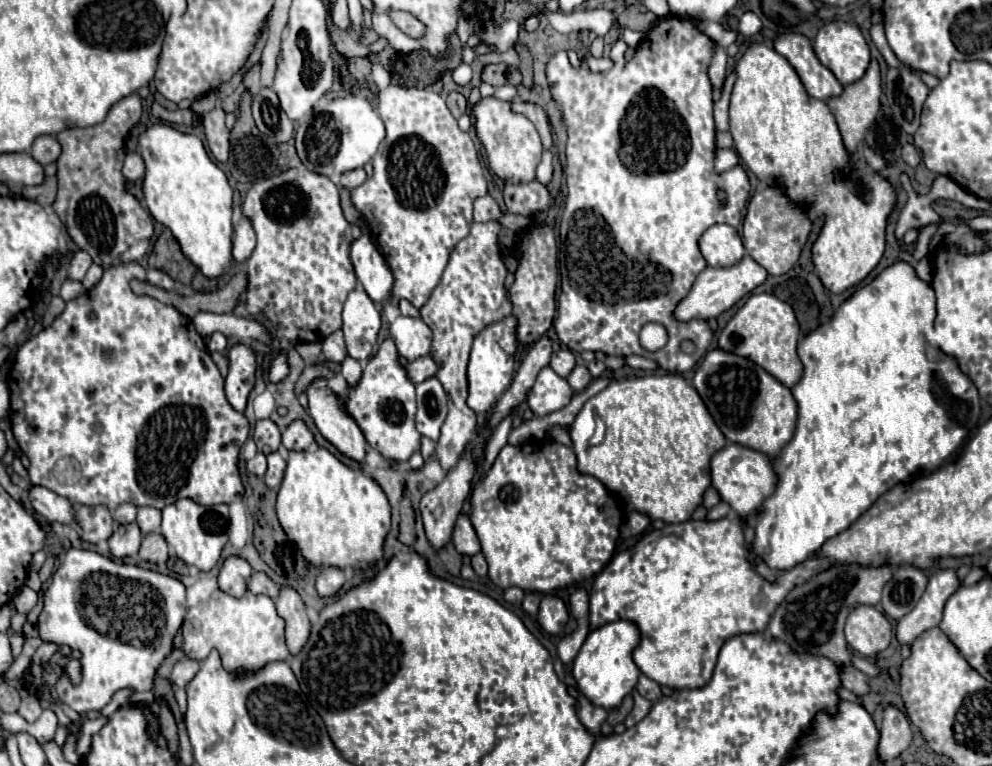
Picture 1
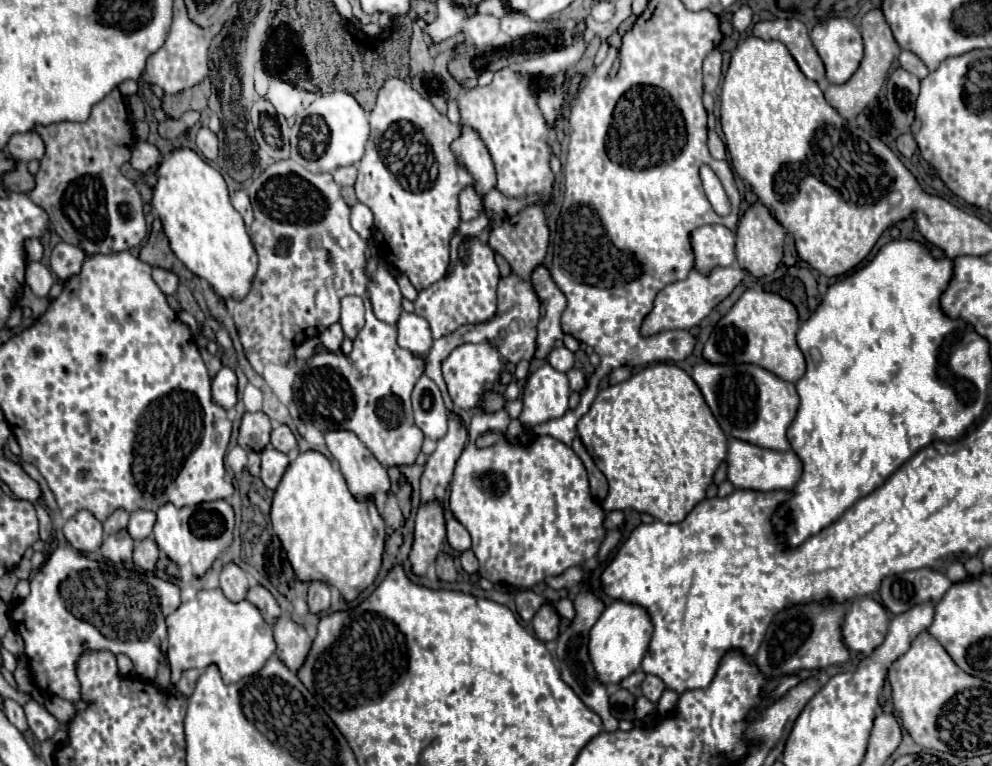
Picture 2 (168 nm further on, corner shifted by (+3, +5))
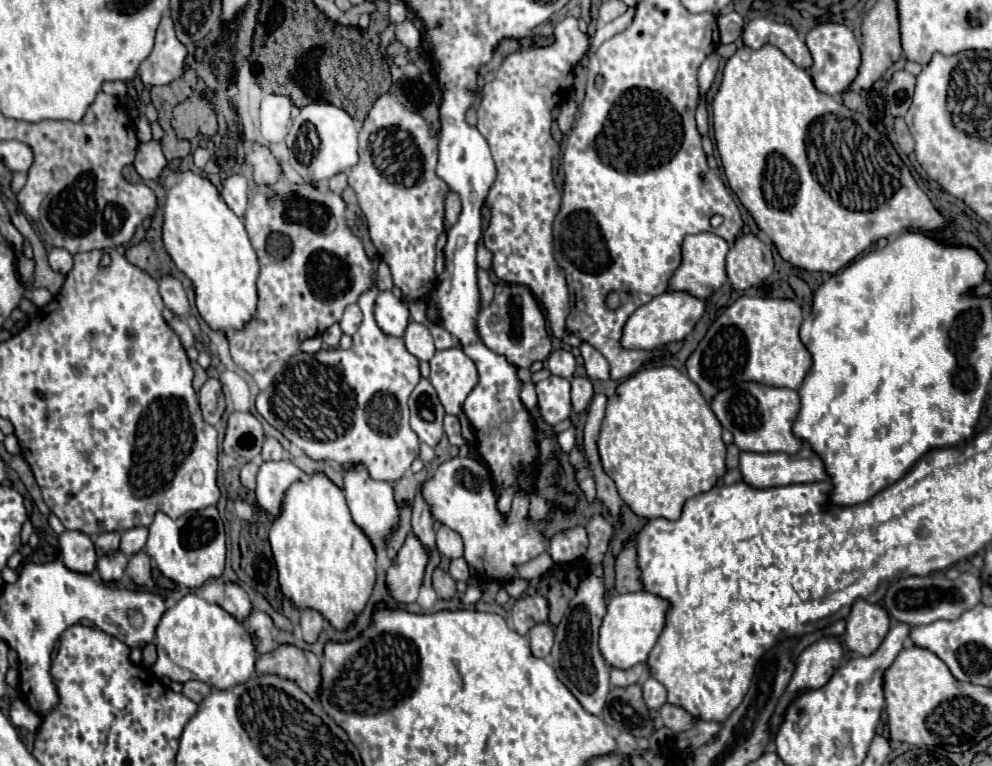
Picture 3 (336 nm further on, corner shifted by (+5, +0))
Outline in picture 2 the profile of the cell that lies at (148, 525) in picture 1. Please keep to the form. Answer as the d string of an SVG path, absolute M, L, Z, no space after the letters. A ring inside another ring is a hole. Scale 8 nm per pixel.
M136 510L130 514L130 524L128 524L128 532L134 540L142 540L148 538L152 534L152 526L154 526L156 514L152 510Z

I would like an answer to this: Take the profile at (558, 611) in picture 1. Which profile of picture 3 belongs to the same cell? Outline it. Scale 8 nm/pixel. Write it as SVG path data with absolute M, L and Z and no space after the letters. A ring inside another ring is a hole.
M538 623L530 629L528 633L530 639L530 647L534 657L548 657L550 649L554 645L554 631L550 627L550 623Z

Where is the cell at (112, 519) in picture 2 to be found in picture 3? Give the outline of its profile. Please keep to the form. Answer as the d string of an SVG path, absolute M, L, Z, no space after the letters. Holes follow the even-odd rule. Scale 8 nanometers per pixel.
M102 533L94 541L94 547L96 547L98 555L108 555L110 551L116 551L118 545L120 545L120 535L118 533Z

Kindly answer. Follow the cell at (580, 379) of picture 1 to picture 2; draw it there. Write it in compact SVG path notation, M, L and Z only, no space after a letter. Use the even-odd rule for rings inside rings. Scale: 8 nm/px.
M578 368L568 370L566 376L568 376L568 380L570 380L570 388L572 388L572 390L576 390L576 392L582 392L582 390L584 390L584 386L586 386L586 376L584 376Z

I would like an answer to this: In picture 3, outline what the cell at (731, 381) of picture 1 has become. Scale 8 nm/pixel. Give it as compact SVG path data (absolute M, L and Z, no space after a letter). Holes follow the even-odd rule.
M746 381L720 391L710 407L722 427L734 435L734 443L740 447L740 451L796 453L804 445L804 441L792 433L792 423L800 411L800 397L794 389L778 389Z

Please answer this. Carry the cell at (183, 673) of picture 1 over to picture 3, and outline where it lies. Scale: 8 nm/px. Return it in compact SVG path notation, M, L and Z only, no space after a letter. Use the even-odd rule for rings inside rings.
M188 681L188 683L184 683L182 693L184 693L188 699L192 699L194 703L202 703L202 699L210 693L210 685L206 685L206 683L202 683L202 681Z

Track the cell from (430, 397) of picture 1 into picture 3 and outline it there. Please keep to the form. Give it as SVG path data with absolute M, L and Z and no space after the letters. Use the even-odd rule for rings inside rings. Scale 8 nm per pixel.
M420 379L420 383L410 393L408 405L410 405L410 427L420 437L420 441L428 443L430 447L436 447L444 435L442 419L446 413L428 379Z

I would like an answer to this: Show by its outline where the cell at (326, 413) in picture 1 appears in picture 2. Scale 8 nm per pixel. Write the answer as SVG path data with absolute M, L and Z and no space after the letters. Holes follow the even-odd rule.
M328 430L324 432L324 438L356 498L370 498L376 490L388 492L390 480L386 470L356 434L350 430Z

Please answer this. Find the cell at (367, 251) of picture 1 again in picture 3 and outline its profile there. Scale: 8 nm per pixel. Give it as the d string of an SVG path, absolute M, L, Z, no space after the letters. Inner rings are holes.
M382 291L376 297L374 315L378 327L392 337L402 337L410 319L408 303L404 299L398 299L392 295L392 291Z

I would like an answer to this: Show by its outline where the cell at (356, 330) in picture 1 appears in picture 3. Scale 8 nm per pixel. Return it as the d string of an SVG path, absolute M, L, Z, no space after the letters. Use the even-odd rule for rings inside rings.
M348 305L340 319L340 327L346 335L354 335L362 323L362 311L358 305Z

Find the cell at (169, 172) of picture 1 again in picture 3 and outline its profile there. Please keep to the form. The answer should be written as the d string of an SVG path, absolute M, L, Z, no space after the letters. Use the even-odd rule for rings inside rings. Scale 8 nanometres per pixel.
M186 171L180 175L180 181L168 189L166 205L164 205L164 231L162 231L164 247L176 267L192 281L196 291L196 309L200 317L210 325L214 331L228 331L228 329L242 329L254 317L258 305L256 293L256 277L258 277L258 259L256 251L250 245L248 233L244 223L238 215L234 215L228 205L222 201L218 189L202 175Z

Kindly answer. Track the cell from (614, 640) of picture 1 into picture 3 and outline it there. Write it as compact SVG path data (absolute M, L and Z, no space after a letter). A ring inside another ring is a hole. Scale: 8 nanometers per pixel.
M634 591L634 593L622 593L614 595L608 603L608 613L600 627L600 651L610 667L618 669L630 669L636 663L642 663L648 659L648 653L656 645L664 623L666 613L670 609L670 603L654 593L648 591Z

